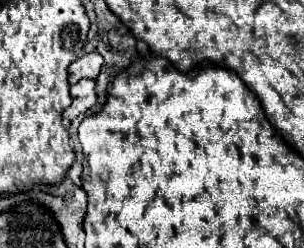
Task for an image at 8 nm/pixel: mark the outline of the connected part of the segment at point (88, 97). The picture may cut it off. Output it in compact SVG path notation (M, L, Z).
M78 81L78 85L70 87L72 105L64 111L66 121L74 121L78 115L92 109L98 101L96 97L96 81Z

